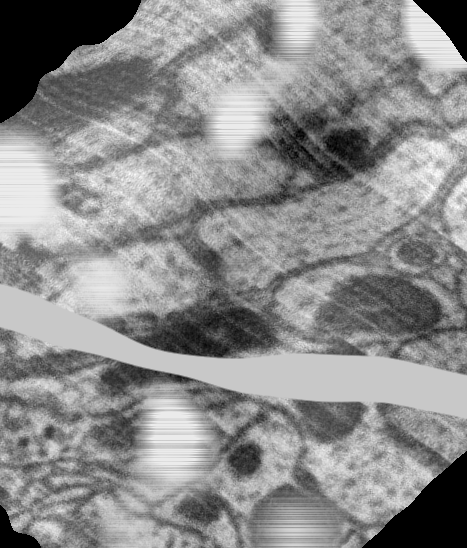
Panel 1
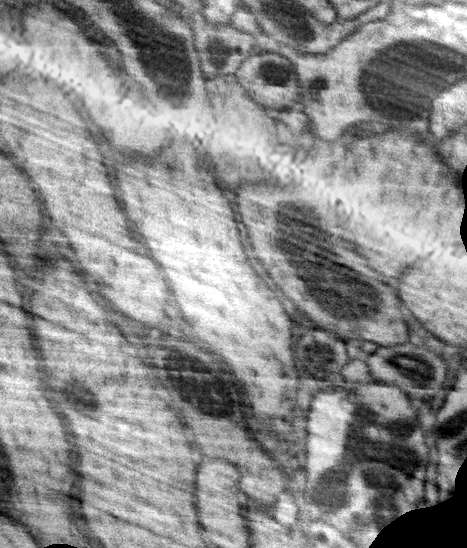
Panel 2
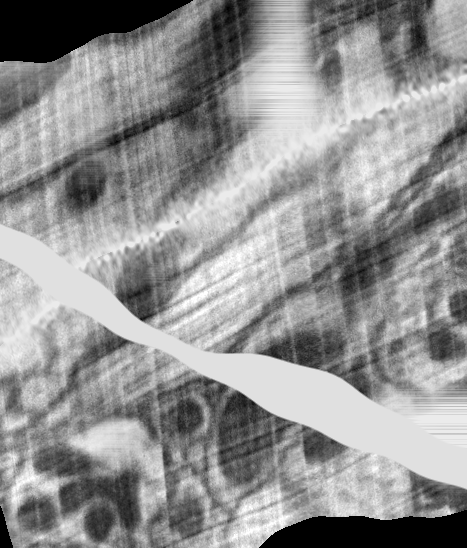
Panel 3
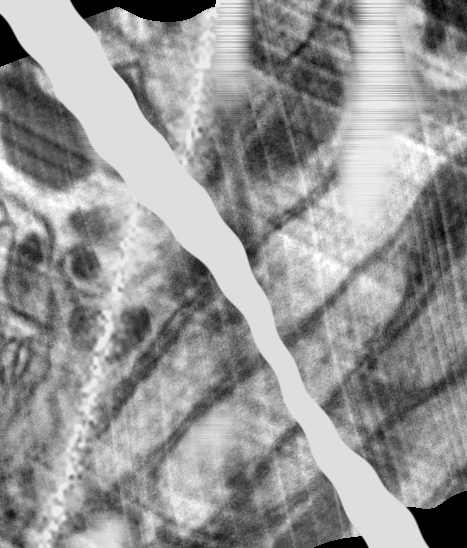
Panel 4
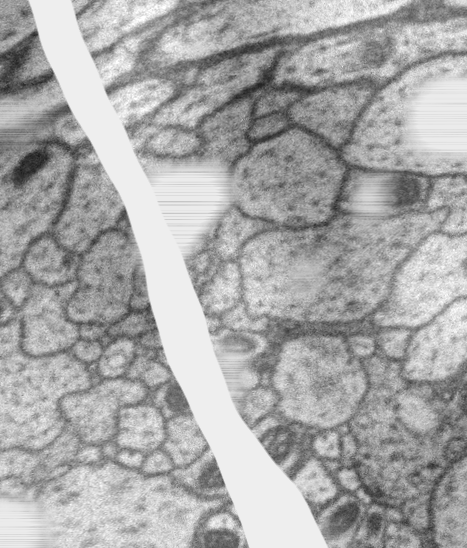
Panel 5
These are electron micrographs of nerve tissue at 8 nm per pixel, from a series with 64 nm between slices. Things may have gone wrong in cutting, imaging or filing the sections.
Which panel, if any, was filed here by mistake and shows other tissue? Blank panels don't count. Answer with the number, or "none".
5

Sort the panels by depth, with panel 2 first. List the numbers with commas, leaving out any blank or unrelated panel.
2, 4, 3, 1

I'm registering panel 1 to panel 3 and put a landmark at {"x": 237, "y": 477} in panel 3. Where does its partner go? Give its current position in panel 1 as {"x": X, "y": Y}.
{"x": 430, "y": 313}

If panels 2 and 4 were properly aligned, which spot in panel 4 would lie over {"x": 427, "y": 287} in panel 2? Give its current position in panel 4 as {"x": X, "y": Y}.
{"x": 282, "y": 27}

